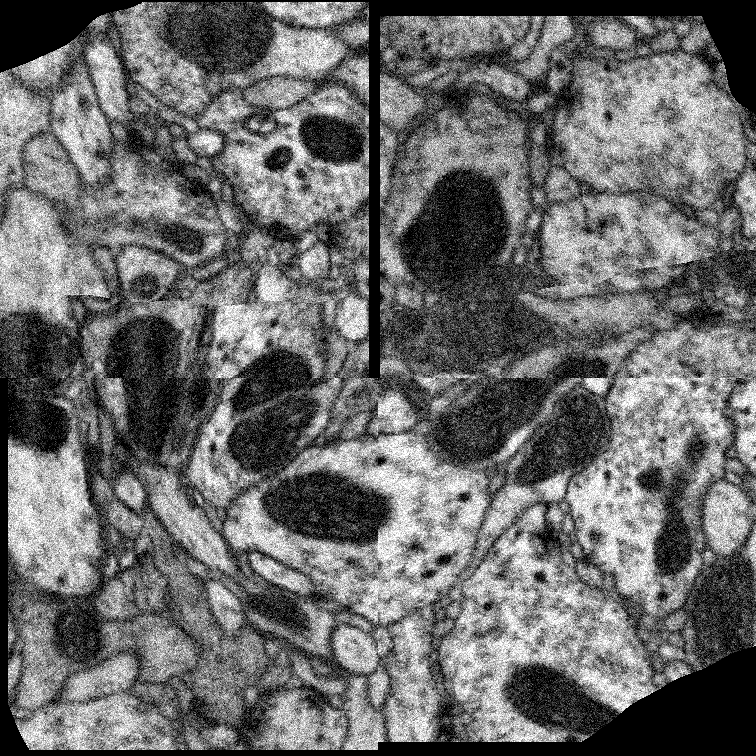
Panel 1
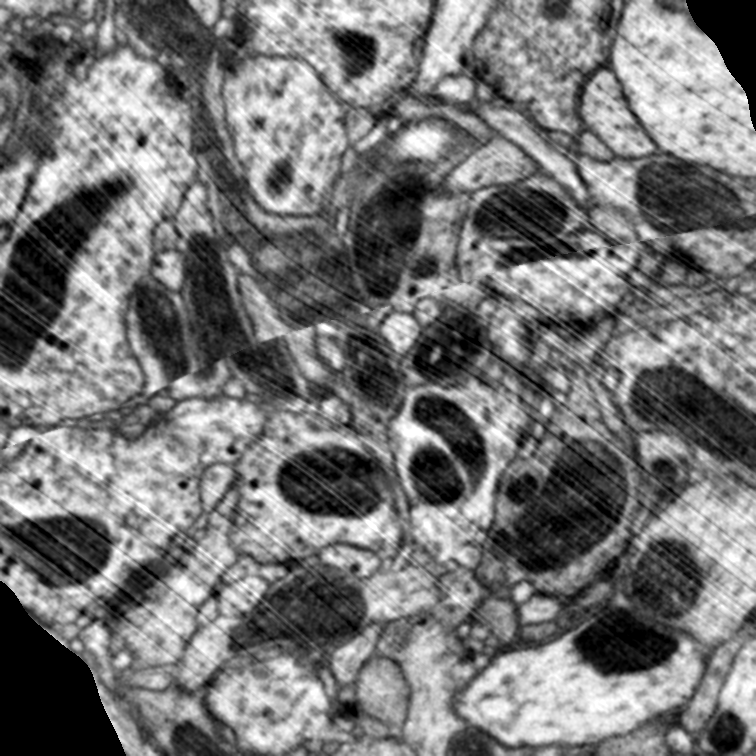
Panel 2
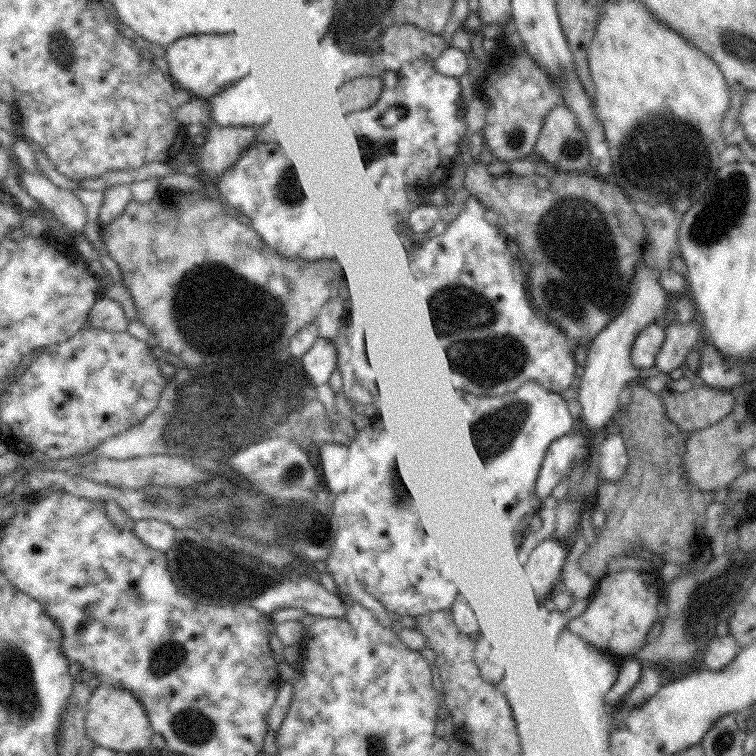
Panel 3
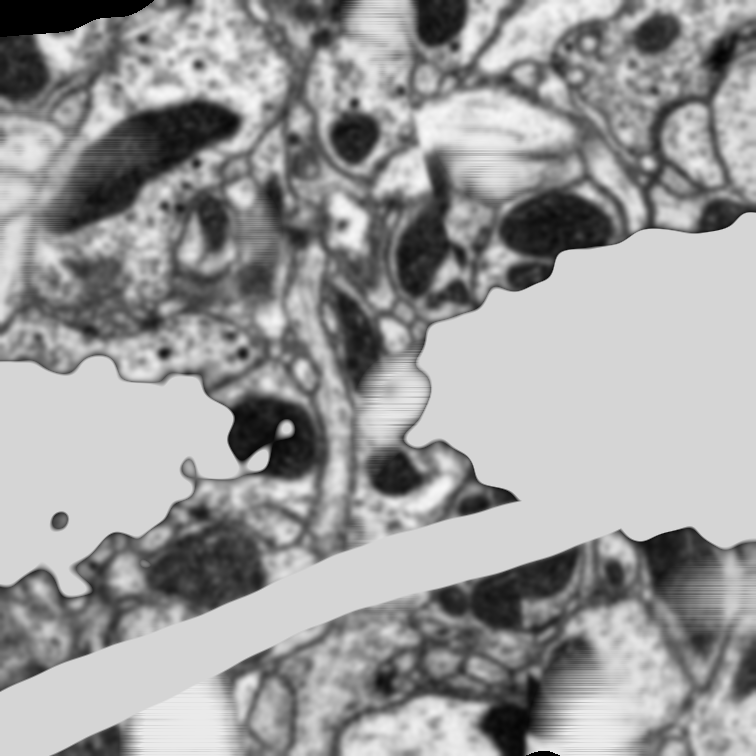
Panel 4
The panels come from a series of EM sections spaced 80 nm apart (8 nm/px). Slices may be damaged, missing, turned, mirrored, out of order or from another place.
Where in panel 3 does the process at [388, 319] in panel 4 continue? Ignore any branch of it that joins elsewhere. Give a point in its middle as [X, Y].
[321, 360]

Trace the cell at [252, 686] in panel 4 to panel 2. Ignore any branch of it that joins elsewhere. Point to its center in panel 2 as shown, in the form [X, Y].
[346, 660]

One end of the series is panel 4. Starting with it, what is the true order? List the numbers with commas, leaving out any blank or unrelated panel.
4, 2, 1, 3

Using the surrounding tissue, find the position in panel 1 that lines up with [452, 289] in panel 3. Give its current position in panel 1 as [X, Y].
[271, 350]

